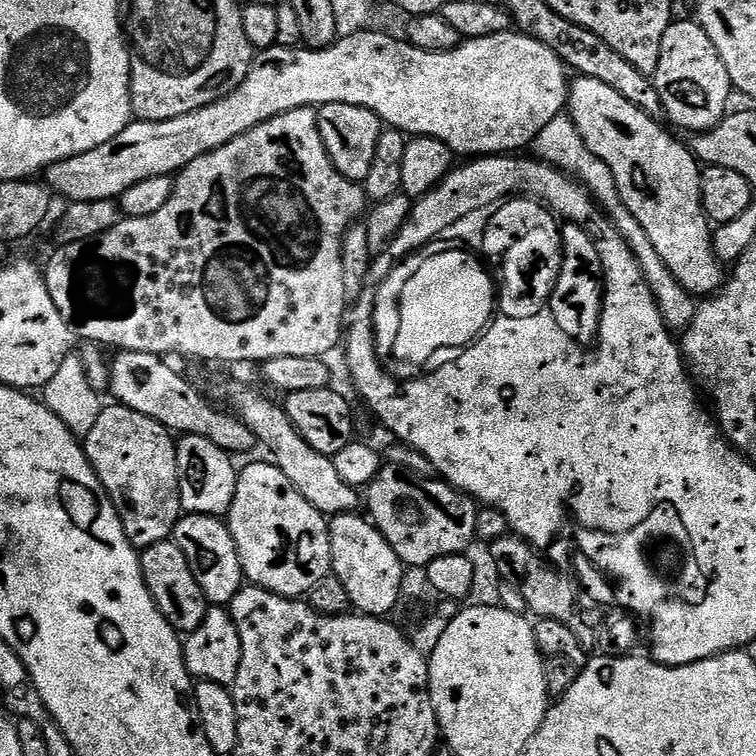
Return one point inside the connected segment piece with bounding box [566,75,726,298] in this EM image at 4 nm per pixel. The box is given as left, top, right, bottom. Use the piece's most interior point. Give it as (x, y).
(658, 180)

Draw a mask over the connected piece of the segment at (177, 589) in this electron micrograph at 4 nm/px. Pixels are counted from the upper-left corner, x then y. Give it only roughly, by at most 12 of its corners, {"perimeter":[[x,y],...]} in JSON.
{"perimeter":[[175,542],[140,552],[158,610],[177,633],[202,626],[210,605]]}

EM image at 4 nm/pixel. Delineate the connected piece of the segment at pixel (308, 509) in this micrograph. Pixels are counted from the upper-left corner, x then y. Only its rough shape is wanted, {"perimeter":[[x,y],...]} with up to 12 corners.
{"perimeter":[[275,462],[239,469],[226,523],[245,581],[304,598],[329,521]]}

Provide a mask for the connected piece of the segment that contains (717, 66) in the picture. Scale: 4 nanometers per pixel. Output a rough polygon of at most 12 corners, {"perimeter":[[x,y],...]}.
{"perimeter":[[692,18],[662,34],[654,83],[688,134],[719,126],[734,96]]}

